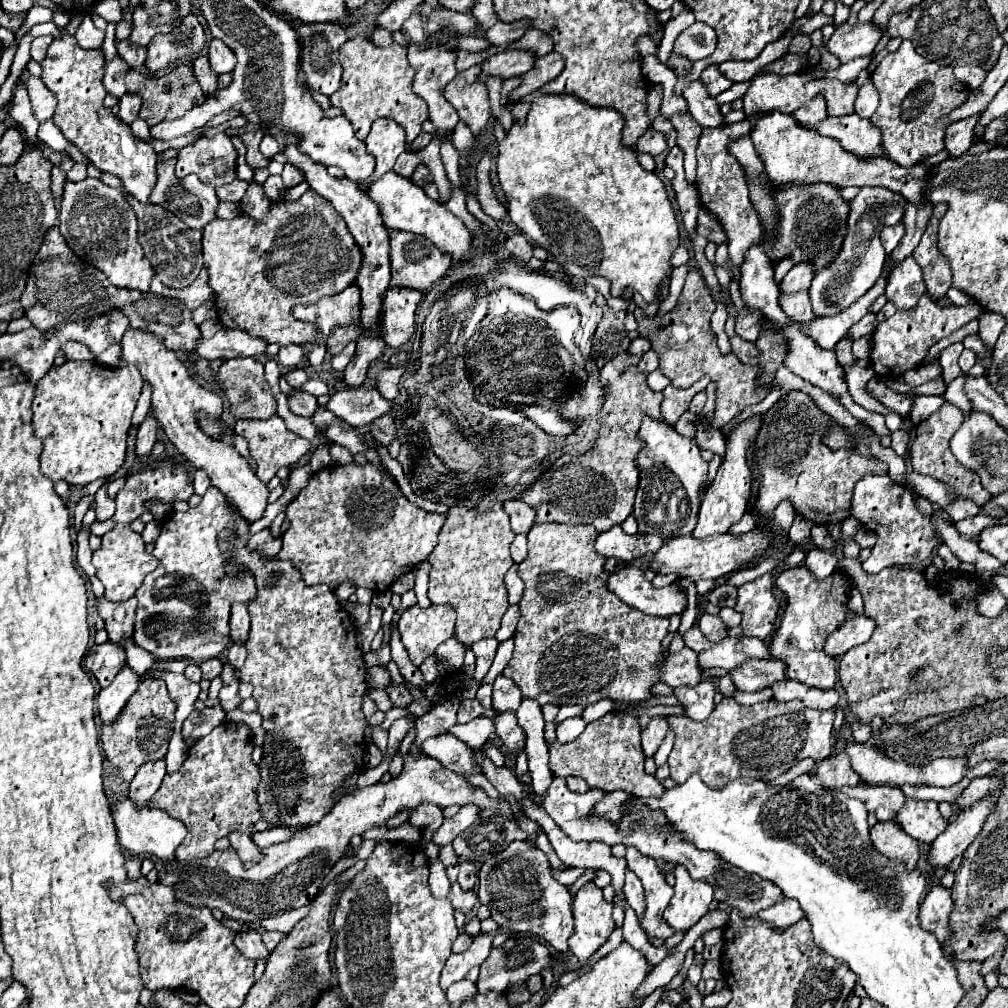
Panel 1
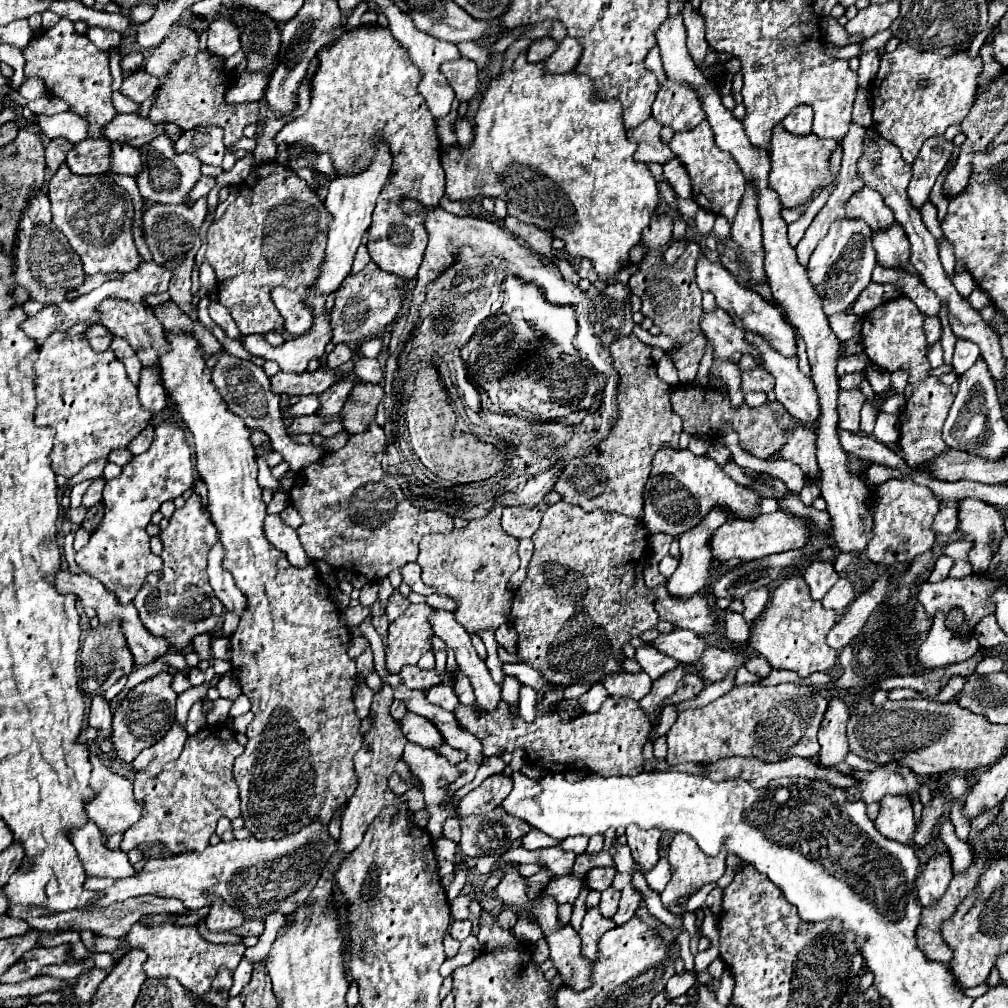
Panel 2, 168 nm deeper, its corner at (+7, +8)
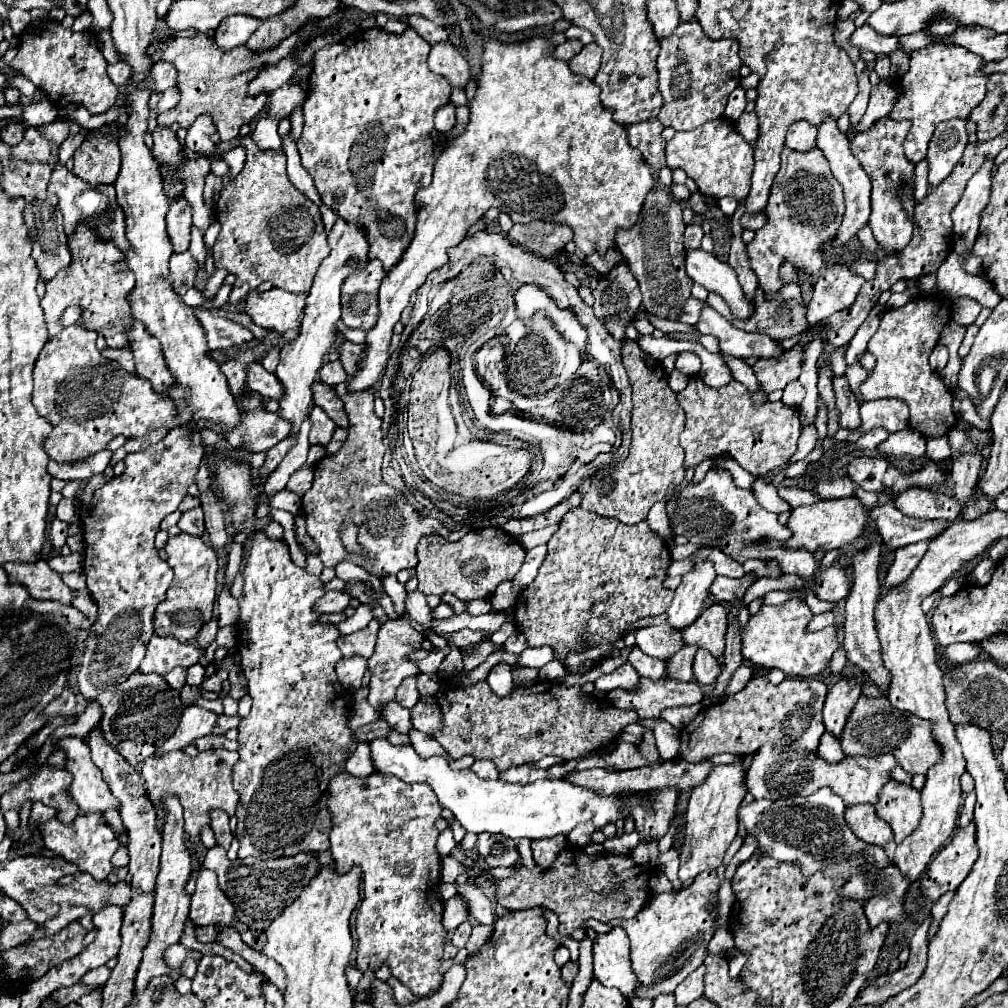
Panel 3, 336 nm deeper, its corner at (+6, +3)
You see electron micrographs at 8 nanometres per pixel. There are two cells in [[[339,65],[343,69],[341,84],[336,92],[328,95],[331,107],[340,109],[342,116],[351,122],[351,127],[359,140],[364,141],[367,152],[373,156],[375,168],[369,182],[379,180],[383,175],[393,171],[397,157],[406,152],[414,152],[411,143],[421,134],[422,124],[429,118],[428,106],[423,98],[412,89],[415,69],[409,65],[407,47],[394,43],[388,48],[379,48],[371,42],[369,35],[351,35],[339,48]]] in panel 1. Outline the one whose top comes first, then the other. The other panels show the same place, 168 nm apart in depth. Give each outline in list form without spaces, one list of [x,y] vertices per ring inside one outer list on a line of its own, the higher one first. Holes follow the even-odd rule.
[[[351,35],[342,47],[339,48],[339,65],[343,69],[341,84],[336,92],[328,95],[331,101],[331,107],[340,109],[342,116],[351,122],[351,127],[355,131],[355,135],[359,140],[365,141],[367,135],[371,131],[371,126],[378,118],[392,118],[395,123],[400,124],[404,128],[407,152],[414,152],[411,143],[421,134],[422,124],[429,118],[428,106],[423,98],[415,94],[412,89],[415,69],[409,65],[407,47],[394,43],[388,48],[379,48],[371,42],[369,35],[354,36]]]
[[[378,118],[371,126],[364,147],[375,161],[374,171],[369,179],[369,182],[374,182],[392,172],[397,157],[407,152],[404,128],[392,118]]]

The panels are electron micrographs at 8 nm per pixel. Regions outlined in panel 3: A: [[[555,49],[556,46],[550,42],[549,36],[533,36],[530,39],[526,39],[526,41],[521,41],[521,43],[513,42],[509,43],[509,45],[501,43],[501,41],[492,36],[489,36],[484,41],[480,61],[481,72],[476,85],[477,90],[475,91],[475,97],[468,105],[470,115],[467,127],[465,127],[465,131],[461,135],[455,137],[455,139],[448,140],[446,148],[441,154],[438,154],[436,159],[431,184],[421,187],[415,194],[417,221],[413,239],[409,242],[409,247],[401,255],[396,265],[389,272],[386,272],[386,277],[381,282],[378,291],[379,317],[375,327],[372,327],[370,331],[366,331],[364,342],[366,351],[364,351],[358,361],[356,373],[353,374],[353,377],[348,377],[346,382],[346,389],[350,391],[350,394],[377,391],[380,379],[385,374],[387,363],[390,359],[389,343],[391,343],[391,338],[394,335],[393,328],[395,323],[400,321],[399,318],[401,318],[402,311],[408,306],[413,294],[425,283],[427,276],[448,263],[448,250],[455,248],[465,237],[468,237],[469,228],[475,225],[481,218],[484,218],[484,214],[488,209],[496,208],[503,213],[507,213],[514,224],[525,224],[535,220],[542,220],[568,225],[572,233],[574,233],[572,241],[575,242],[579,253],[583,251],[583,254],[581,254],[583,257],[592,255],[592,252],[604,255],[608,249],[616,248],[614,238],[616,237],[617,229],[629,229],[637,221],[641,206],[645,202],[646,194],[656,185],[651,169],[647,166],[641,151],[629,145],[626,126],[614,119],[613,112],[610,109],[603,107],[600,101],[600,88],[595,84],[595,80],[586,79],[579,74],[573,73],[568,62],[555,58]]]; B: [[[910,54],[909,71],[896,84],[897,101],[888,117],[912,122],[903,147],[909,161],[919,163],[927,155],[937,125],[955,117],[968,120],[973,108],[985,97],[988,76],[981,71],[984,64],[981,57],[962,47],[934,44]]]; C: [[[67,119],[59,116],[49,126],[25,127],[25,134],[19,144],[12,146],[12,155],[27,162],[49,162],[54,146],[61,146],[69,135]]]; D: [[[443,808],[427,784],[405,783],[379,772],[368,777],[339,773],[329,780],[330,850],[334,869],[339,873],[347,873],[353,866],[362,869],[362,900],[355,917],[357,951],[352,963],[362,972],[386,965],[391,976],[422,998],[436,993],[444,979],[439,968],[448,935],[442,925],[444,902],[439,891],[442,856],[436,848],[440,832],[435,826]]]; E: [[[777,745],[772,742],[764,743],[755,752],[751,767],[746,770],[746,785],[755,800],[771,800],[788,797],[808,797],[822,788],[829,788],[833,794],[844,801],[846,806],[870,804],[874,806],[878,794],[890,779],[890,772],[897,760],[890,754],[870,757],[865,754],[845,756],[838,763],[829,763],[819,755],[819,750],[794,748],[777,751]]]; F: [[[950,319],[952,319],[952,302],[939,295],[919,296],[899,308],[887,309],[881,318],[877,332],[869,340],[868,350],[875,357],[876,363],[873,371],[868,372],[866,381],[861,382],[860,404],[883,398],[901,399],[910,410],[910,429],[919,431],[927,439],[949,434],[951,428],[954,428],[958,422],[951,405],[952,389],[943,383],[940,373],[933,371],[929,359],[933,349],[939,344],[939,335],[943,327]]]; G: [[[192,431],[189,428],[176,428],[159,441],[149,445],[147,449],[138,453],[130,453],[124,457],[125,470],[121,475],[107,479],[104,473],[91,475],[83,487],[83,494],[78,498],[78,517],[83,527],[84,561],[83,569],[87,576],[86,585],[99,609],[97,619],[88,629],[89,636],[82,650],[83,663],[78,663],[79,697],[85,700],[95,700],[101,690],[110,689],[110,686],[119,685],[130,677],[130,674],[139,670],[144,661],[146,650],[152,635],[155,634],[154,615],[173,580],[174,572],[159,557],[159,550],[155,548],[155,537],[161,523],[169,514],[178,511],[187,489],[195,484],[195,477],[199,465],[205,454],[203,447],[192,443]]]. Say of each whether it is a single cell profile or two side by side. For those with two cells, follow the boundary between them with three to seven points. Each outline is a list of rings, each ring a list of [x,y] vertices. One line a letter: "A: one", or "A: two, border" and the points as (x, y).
A: one
B: one
C: two, border (36, 130), (44, 134), (54, 145)
D: one
E: one
F: one
G: one

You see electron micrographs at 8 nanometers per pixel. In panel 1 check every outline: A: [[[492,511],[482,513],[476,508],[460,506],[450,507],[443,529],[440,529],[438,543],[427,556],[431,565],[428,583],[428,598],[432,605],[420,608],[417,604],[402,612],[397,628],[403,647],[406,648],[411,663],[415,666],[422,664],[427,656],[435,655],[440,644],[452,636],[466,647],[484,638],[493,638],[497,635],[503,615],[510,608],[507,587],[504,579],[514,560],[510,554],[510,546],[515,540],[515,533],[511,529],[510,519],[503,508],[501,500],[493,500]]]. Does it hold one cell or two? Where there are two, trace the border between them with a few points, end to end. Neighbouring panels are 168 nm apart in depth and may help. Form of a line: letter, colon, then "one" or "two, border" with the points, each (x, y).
A: two, border (432, 604), (448, 603), (453, 608), (455, 612), (454, 634)

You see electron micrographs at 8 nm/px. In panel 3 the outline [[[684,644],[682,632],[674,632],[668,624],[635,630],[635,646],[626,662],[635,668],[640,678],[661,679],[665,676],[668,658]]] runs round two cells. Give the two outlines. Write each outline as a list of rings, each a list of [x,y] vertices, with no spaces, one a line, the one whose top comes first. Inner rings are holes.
[[[668,624],[635,630],[635,646],[655,659],[667,661],[681,649],[682,644],[682,632],[674,632]]]
[[[636,646],[631,649],[626,662],[635,668],[640,678],[661,679],[667,671],[666,660],[649,657]]]

